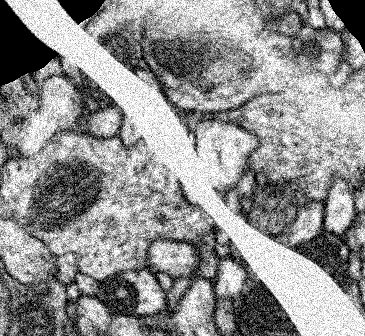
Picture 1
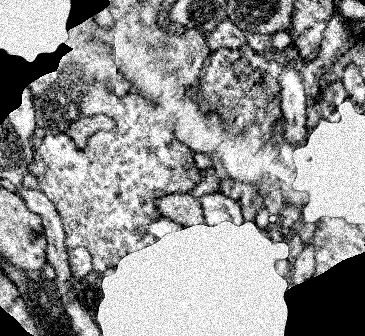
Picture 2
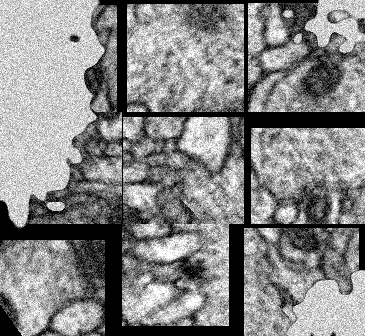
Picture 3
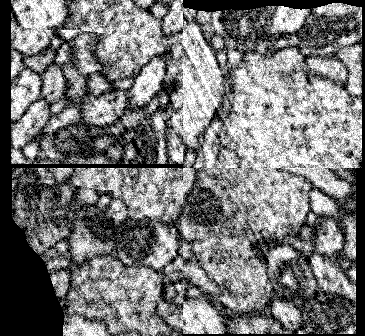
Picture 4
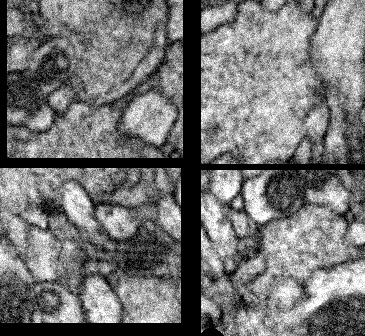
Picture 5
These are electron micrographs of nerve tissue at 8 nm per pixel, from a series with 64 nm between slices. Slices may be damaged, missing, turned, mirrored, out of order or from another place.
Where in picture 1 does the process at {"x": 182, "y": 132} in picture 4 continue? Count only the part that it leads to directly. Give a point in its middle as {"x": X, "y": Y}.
{"x": 364, "y": 239}

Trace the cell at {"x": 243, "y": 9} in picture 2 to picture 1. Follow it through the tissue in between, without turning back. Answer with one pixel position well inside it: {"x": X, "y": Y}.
{"x": 320, "y": 50}

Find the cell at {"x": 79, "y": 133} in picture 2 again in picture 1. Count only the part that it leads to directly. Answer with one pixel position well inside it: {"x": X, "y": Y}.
{"x": 108, "y": 122}

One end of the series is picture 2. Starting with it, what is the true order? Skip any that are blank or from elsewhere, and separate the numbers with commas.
2, 4, 5, 3, 1

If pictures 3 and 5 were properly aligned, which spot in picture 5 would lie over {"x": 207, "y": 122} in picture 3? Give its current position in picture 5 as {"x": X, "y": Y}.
{"x": 158, "y": 110}

